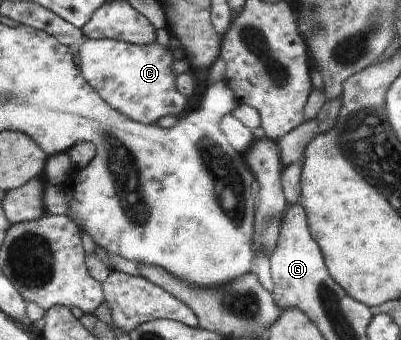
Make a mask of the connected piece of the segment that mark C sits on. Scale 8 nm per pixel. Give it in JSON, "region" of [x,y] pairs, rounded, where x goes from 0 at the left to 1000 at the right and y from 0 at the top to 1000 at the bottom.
{"region":[[[244,115],[204,126],[192,150],[202,218],[274,318],[319,350],[354,368],[384,368],[394,350],[449,338],[464,321],[469,288],[444,268],[441,218],[429,197],[436,174],[426,150],[399,126],[339,132]]]}

